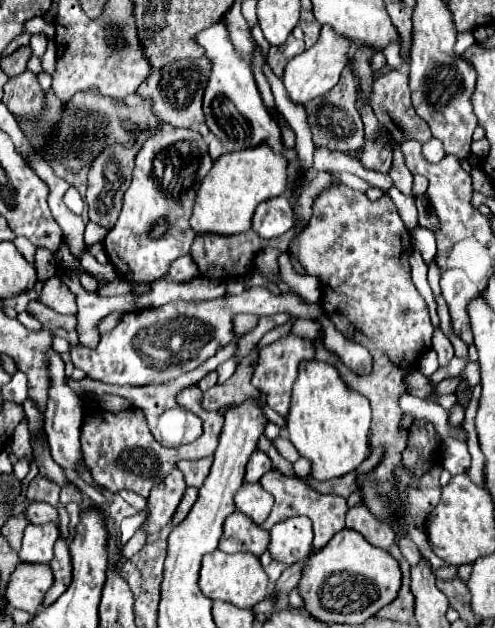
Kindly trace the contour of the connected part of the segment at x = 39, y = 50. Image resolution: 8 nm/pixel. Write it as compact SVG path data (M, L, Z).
M33 34L29 46L33 48L33 54L35 56L43 56L45 54L45 48L47 48L47 36L45 34Z

